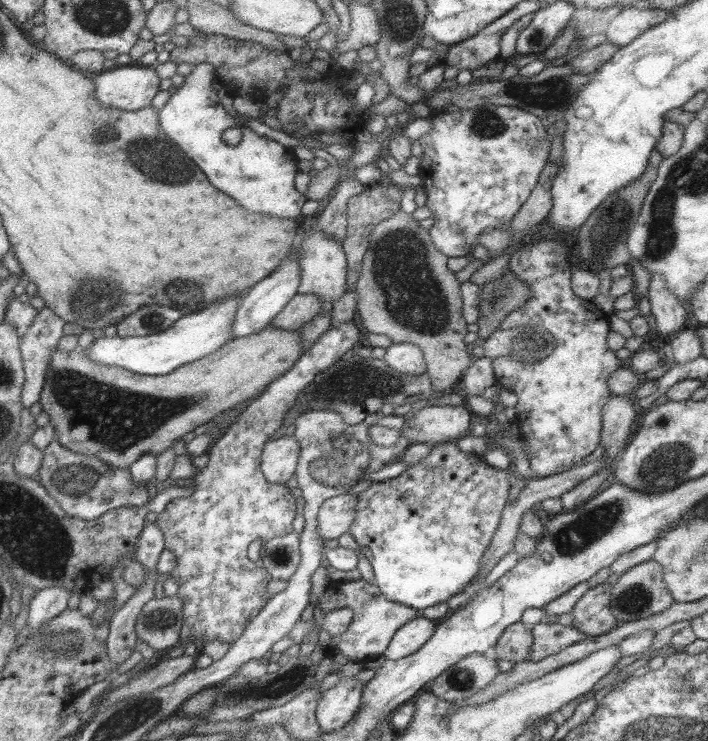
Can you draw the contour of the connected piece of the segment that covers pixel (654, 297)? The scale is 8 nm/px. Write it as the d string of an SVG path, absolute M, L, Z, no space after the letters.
M651 273L647 295L657 336L667 340L684 328L687 322L685 305L667 288L663 275Z

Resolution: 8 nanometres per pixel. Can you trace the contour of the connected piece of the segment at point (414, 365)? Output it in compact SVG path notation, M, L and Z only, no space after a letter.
M398 342L391 343L384 348L385 353L382 358L387 366L403 374L421 374L426 372L426 364L421 349L413 343Z

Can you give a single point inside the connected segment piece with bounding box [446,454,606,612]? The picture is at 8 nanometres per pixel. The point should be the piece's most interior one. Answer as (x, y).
(523, 494)

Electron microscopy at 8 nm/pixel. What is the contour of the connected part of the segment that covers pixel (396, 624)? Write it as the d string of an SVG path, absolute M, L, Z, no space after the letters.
M362 578L330 582L323 595L318 598L318 602L324 615L331 608L337 607L349 608L353 612L352 622L349 622L348 629L339 637L331 636L331 642L329 642L329 646L336 650L333 654L347 657L348 662L360 662L363 659L383 655L397 629L401 629L405 623L421 616L421 612L417 609L385 599L374 583L369 583Z

